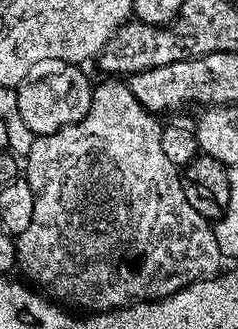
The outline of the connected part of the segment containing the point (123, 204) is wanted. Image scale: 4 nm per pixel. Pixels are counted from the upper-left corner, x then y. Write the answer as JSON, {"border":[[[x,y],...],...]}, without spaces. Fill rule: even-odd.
{"border":[[[104,81],[108,82],[102,83],[101,86],[97,85],[93,89],[90,110],[82,121],[62,127],[60,131],[53,134],[36,136],[31,139],[33,142],[32,147],[28,150],[26,177],[30,184],[30,192],[34,192],[34,220],[30,220],[26,232],[22,232],[16,238],[16,260],[19,269],[24,269],[25,276],[23,275],[23,277],[33,287],[43,291],[49,299],[80,312],[121,310],[123,306],[130,306],[133,302],[154,302],[170,296],[190,284],[200,282],[204,278],[211,278],[221,273],[222,270],[222,266],[220,266],[222,257],[215,240],[213,223],[199,215],[193,205],[186,200],[181,182],[181,171],[162,152],[164,126],[161,119],[141,104],[138,96],[134,96],[134,92],[130,92],[125,81]]]}

